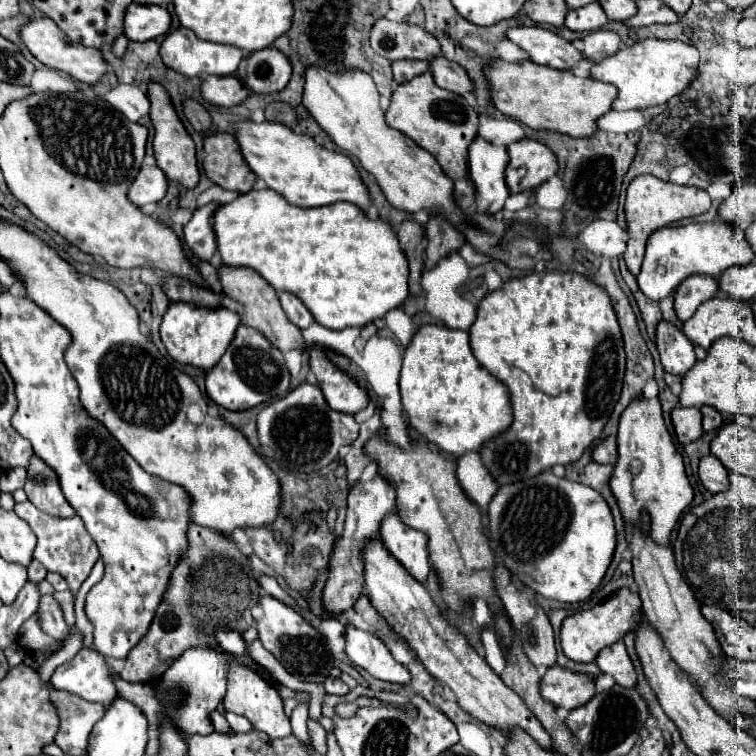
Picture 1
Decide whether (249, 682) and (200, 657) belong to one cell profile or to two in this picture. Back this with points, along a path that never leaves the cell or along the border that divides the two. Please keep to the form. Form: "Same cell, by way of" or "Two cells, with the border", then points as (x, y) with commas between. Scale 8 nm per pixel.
Two cells, with the border (222, 702), (226, 694), (228, 675), (232, 663), (239, 663), (241, 666), (259, 673)

